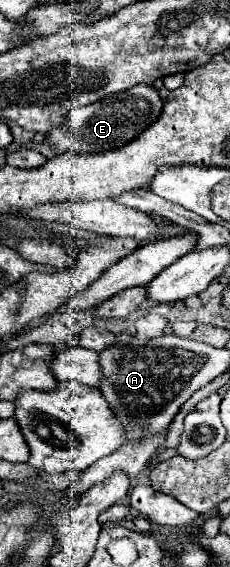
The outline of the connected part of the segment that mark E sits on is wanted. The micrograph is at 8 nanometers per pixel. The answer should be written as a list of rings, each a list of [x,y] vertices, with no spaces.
[[[138,84],[126,92],[108,96],[100,102],[94,102],[84,108],[70,110],[62,122],[62,126],[52,128],[46,134],[46,144],[60,154],[74,152],[74,154],[98,154],[106,150],[116,150],[126,144],[130,144],[134,138],[138,138],[148,126],[152,126],[160,112],[164,102],[160,100],[156,88]]]

